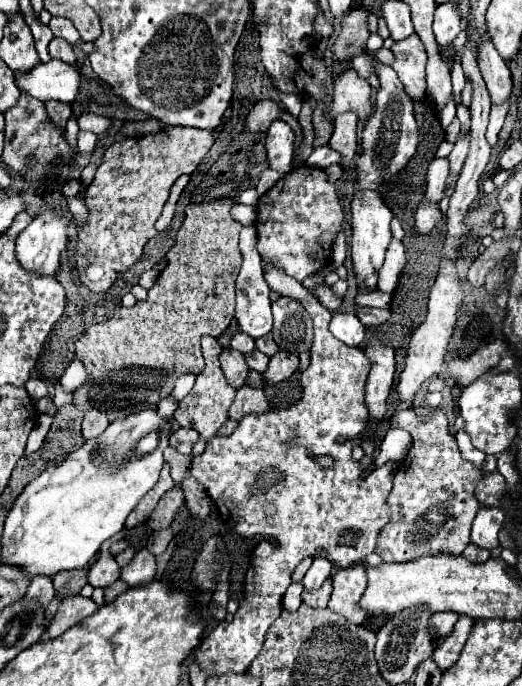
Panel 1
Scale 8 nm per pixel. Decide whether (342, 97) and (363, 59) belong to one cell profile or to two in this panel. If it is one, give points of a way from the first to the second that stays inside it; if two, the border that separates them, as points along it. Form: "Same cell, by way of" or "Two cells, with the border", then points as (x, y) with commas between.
Two cells, with the border (351, 67), (355, 69), (355, 71), (357, 71), (357, 73), (364, 80), (367, 80), (369, 82), (369, 85), (371, 85), (372, 90), (374, 92)

